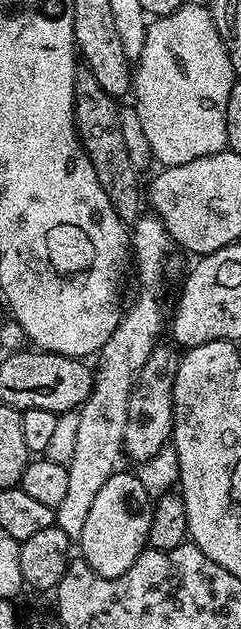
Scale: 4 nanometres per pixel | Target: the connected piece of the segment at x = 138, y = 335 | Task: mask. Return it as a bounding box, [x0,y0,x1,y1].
[55,215,173,539]

